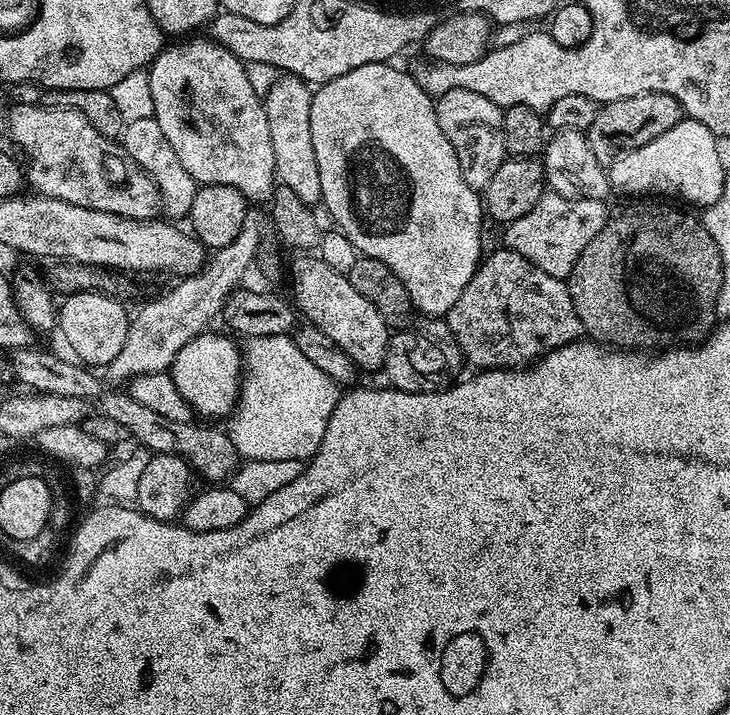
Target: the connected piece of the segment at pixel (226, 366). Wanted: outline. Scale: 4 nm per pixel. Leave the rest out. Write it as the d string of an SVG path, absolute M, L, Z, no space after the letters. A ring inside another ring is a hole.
M205 330L200 333L182 350L178 351L177 357L174 358L171 366L172 381L174 386L178 386L178 394L187 402L188 407L192 409L197 417L207 418L209 421L216 422L219 416L224 418L231 417L236 410L236 401L240 399L240 381L242 379L242 348L236 345L237 341L231 335L223 331L212 332Z

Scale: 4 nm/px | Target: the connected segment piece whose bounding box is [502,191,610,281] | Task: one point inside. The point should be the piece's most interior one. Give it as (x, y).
(551, 234)

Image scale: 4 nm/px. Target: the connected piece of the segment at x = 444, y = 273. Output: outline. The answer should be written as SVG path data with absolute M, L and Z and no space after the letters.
M395 63L363 64L330 82L319 85L313 91L310 106L310 138L314 146L314 158L318 158L318 175L322 178L322 204L328 207L337 229L355 246L357 253L369 256L386 266L406 286L412 299L412 307L421 317L447 317L451 313L454 302L462 298L462 290L474 278L476 269L482 263L484 248L484 220L486 213L482 196L477 189L470 187L466 178L462 178L462 170L458 166L458 158L454 154L454 146L450 146L450 138L442 134L442 126L438 126L436 106L433 97L417 82L411 71L403 72L395 68Z

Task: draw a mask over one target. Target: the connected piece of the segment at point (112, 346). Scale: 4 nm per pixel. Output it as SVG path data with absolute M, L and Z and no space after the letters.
M74 292L65 295L58 304L58 332L64 335L64 340L76 351L75 359L88 366L101 364L110 365L114 358L122 351L126 343L130 312L123 308L121 301L114 296L107 296L105 292Z

